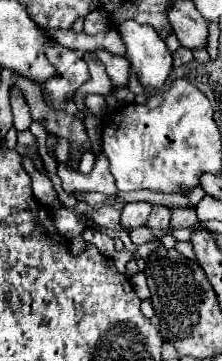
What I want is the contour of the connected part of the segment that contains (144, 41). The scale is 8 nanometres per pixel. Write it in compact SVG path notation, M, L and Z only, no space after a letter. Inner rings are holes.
M123 22L117 30L127 46L127 58L139 84L161 90L173 68L173 56L167 44L153 28L137 22Z

